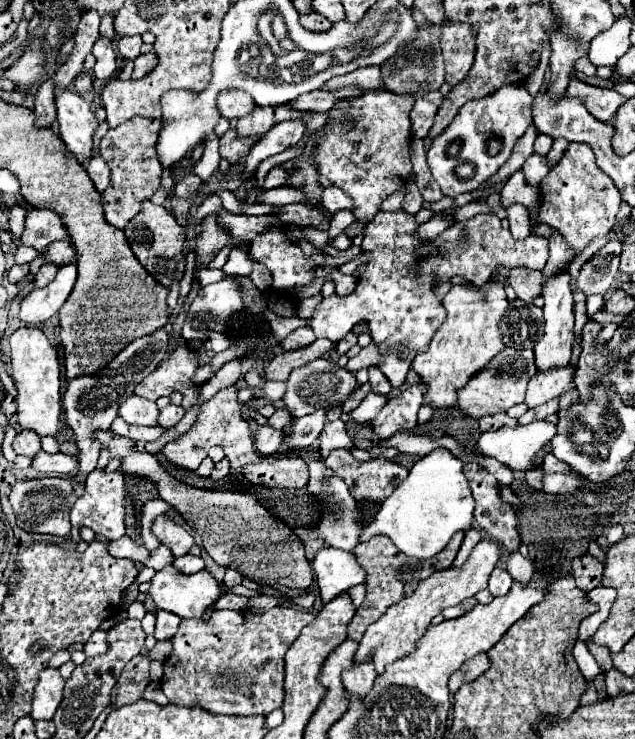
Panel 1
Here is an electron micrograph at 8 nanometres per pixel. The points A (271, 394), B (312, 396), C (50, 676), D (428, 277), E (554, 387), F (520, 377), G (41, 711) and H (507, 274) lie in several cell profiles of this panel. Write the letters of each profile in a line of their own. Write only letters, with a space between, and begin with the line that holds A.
A
B
C G
D
E
F
H

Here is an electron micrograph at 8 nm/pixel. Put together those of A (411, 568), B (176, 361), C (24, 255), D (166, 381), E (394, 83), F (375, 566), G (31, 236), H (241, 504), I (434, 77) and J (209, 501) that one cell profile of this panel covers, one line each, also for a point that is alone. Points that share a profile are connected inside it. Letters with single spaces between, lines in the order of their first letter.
A F
B D
C
E I
G
H J

